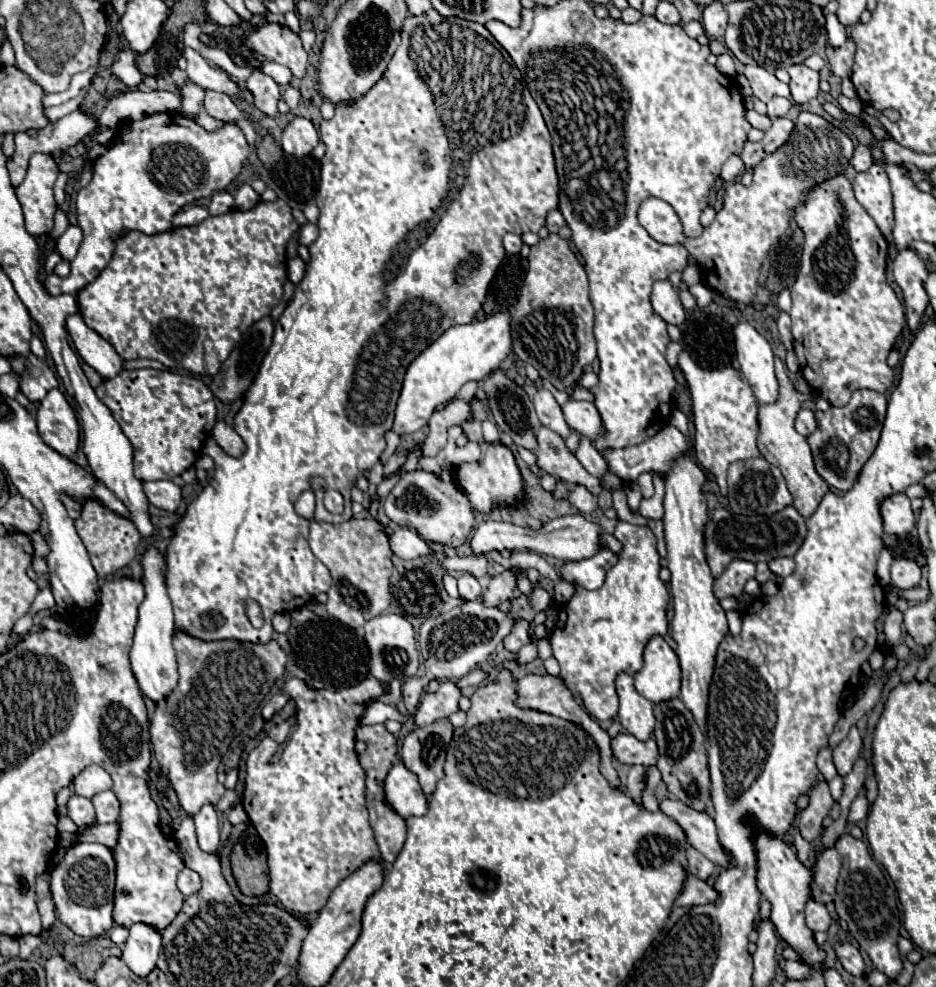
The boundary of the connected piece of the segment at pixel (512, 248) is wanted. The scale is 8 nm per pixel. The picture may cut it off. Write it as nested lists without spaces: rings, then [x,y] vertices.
[[[507,234],[503,238],[503,248],[507,254],[519,254],[521,246],[523,246],[523,242],[521,242],[521,236],[517,236],[517,234]]]

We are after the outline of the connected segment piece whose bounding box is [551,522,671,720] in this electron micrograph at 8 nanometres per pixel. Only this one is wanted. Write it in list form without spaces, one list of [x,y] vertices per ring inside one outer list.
[[[619,522],[613,536],[623,544],[621,552],[617,552],[617,564],[607,570],[605,584],[599,590],[577,588],[577,594],[569,600],[569,604],[561,610],[557,626],[551,636],[553,656],[561,666],[561,678],[571,688],[573,694],[583,698],[583,704],[591,716],[597,720],[617,720],[617,692],[615,692],[615,676],[619,672],[635,674],[643,666],[643,648],[647,640],[655,634],[667,634],[667,616],[665,608],[671,600],[663,580],[659,578],[659,554],[655,534],[647,526],[637,526],[629,522]]]

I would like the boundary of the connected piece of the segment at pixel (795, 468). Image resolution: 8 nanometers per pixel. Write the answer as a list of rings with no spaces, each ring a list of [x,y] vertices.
[[[775,358],[775,372],[777,372],[777,380],[779,380],[779,400],[775,404],[767,404],[767,406],[759,406],[759,438],[757,438],[757,446],[759,446],[759,452],[761,456],[777,466],[787,482],[787,488],[789,492],[793,494],[793,506],[797,508],[797,512],[803,516],[803,518],[809,518],[821,498],[829,492],[829,486],[827,482],[817,474],[815,466],[813,466],[813,456],[811,456],[811,448],[807,444],[807,438],[801,436],[793,422],[795,422],[795,416],[801,408],[801,402],[805,400],[805,396],[801,392],[797,392],[791,384],[791,380],[787,378],[787,370],[783,366],[783,362],[779,358]]]

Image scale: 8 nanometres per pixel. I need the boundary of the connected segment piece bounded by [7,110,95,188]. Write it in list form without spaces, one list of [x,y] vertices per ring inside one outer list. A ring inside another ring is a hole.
[[[75,110],[75,112],[71,112],[69,116],[65,116],[65,118],[57,120],[57,122],[51,122],[51,124],[49,124],[43,132],[39,132],[35,138],[29,136],[29,134],[17,134],[17,136],[15,136],[15,154],[7,160],[7,168],[9,168],[9,176],[11,176],[11,186],[17,188],[17,186],[25,180],[27,166],[29,166],[29,158],[31,158],[33,154],[47,154],[47,156],[53,156],[55,160],[59,160],[65,150],[69,150],[71,146],[75,146],[81,138],[85,138],[85,136],[91,134],[93,130],[95,130],[95,122],[93,122],[87,114]]]

